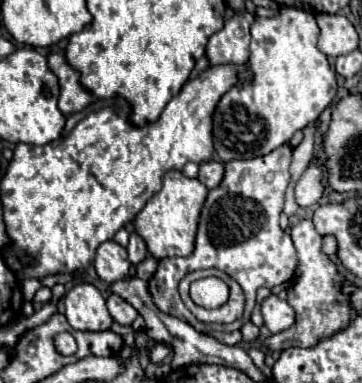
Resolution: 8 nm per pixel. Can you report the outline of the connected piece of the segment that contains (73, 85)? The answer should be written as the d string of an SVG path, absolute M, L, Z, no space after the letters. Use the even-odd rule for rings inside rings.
M52 53L48 57L48 65L60 81L60 111L64 115L72 115L86 109L92 103L92 93L82 87L80 73L66 61L64 53Z

